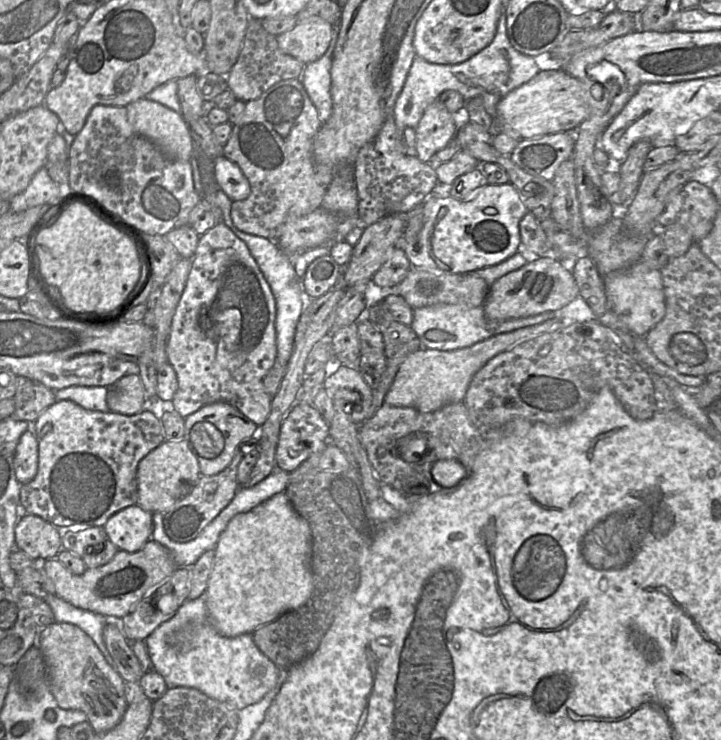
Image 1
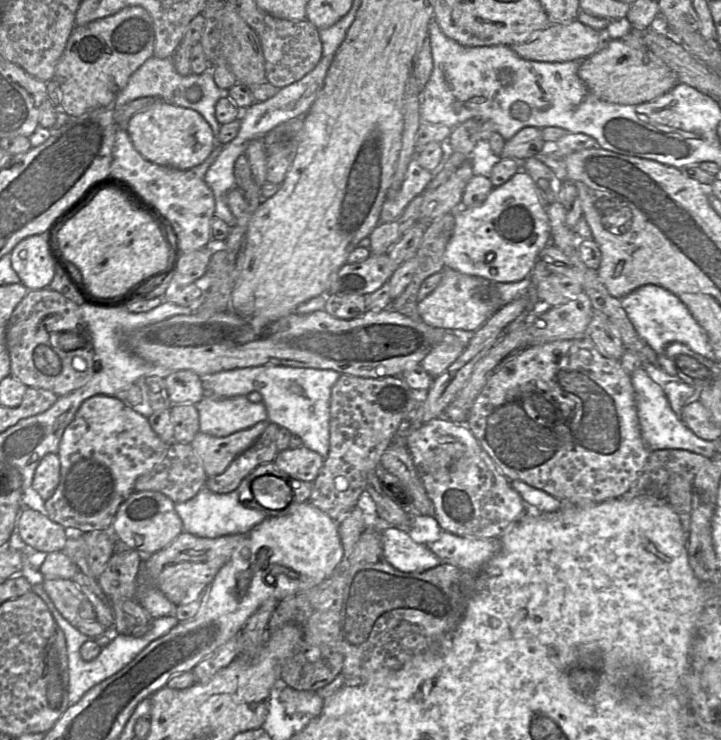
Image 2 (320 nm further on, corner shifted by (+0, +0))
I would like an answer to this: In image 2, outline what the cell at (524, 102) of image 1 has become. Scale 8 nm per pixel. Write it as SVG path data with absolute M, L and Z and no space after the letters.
M630 34L604 42L596 53L581 61L578 76L598 99L620 105L652 101L679 83L676 74L648 51L640 39Z

